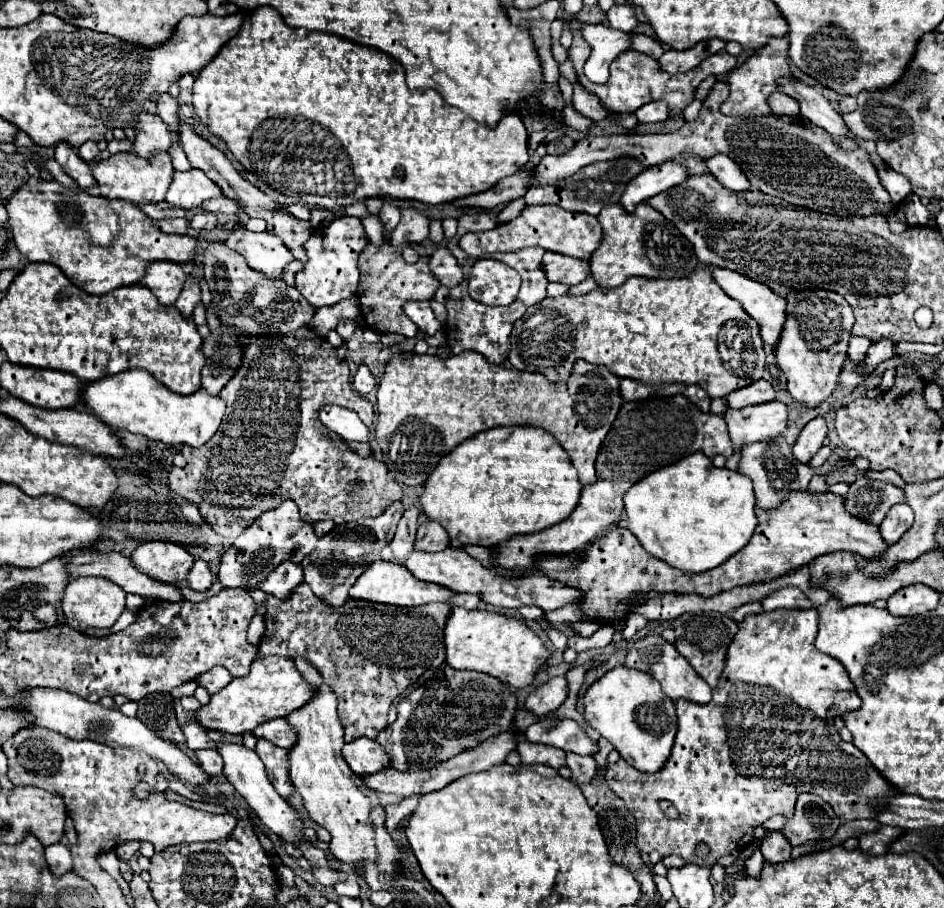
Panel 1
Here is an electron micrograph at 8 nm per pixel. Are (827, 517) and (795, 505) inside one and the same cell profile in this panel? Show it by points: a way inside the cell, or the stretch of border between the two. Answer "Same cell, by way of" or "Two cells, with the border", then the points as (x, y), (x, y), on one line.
Same cell, by way of (807, 505)

